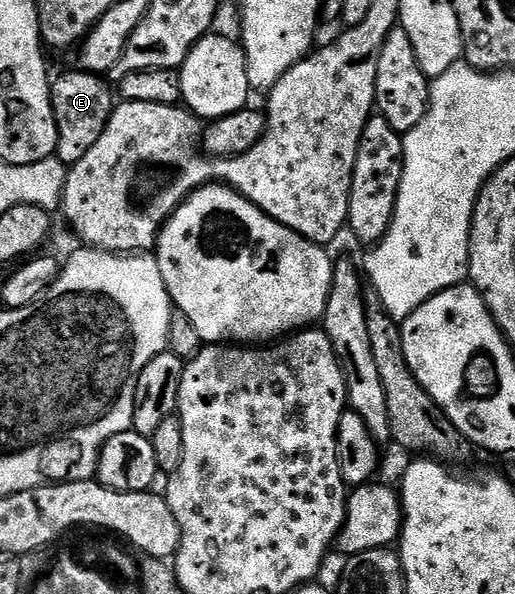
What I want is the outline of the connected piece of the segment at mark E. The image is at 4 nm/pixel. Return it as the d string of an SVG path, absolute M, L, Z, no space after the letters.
M88 71L76 72L65 73L58 81L56 78L49 90L57 124L57 152L55 155L66 167L79 163L79 159L83 159L83 155L87 155L87 151L91 151L95 139L99 139L99 135L107 127L115 108L114 90L113 93L109 90L110 82L104 76Z

